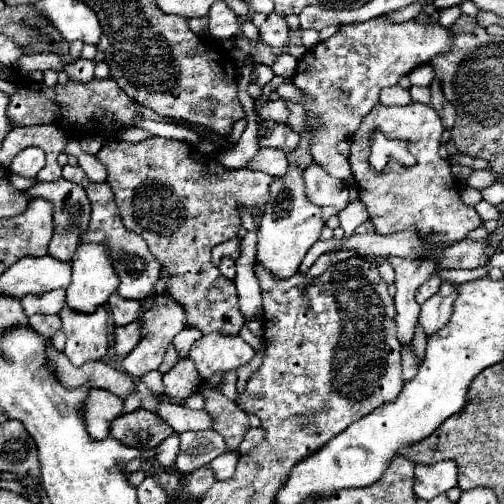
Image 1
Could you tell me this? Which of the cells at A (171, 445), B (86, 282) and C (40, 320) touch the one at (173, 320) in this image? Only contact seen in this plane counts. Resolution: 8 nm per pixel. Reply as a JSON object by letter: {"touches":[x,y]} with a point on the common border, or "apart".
{"A":"apart","B":"apart","C":"apart"}

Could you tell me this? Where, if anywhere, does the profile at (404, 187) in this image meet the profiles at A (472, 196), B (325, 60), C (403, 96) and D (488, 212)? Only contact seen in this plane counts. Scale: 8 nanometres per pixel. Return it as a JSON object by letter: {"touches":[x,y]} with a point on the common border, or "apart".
{"A":{"touches":[462,200]},"B":{"touches":[362,118]},"C":{"touches":[394,105]},"D":{"touches":[477,214]}}

